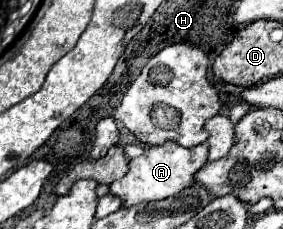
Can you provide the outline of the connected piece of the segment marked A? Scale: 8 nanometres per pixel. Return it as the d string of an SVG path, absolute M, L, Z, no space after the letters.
M168 141L164 145L146 147L140 157L130 159L128 173L122 179L110 183L110 195L124 199L122 207L132 207L144 201L158 201L170 195L178 195L182 189L194 183L194 173L206 163L206 157L208 157L206 143L196 147L182 147L174 141Z

